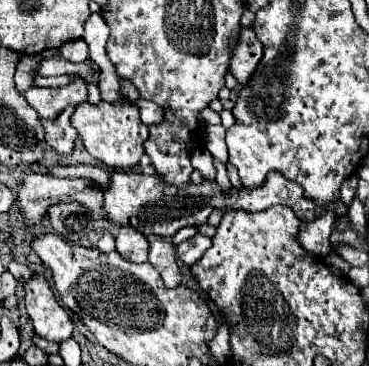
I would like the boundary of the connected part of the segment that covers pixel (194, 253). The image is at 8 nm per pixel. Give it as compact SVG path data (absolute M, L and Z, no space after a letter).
M197 233L197 235L191 237L191 239L187 239L187 241L183 241L181 245L177 245L177 257L179 257L187 267L191 267L191 265L197 263L197 259L199 259L199 257L205 253L205 249L209 249L209 247L211 247L211 239Z

